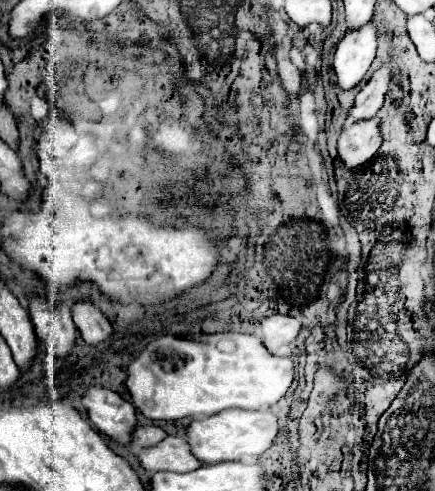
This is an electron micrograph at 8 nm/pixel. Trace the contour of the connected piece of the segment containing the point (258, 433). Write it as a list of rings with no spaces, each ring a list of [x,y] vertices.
[[[223,410],[203,420],[193,420],[187,428],[189,444],[193,454],[201,458],[203,464],[219,464],[219,462],[255,462],[265,450],[271,448],[273,440],[279,436],[277,416],[271,412],[249,412],[249,410]]]

